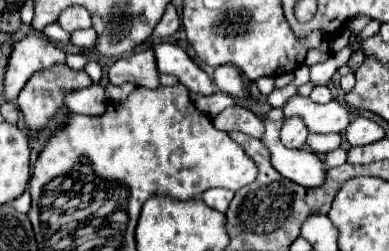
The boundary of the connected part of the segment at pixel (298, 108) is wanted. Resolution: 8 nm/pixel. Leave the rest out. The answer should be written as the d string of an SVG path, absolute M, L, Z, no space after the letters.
M293 95L283 107L283 113L285 113L285 119L301 117L307 129L311 133L318 134L341 133L351 121L349 109L337 103L335 99L325 105L317 105L309 97Z

